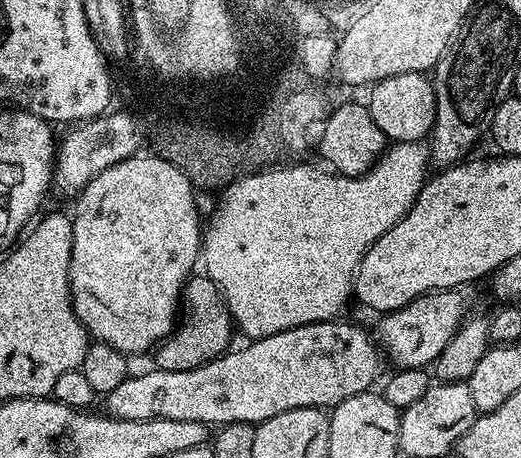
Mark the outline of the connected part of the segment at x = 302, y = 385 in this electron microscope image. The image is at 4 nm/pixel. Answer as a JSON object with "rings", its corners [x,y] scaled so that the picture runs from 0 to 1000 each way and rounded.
{"rings":[[[641,697],[637,701],[607,701],[595,710],[576,710],[574,714],[559,714],[551,723],[543,723],[536,731],[512,731],[511,736],[495,736],[476,747],[472,762],[449,760],[445,766],[434,766],[422,779],[415,779],[411,788],[399,788],[395,797],[384,797],[380,806],[367,810],[313,810],[311,806],[288,803],[288,814],[271,814],[265,819],[250,819],[236,836],[228,836],[228,845],[221,845],[221,854],[213,854],[200,869],[207,908],[226,910],[228,915],[351,915],[353,919],[380,919],[403,932],[422,932],[428,928],[449,928],[451,924],[466,924],[468,928],[495,930],[503,919],[520,915],[528,906],[536,906],[543,897],[566,897],[568,893],[624,893],[658,880],[666,871],[674,871],[674,862],[689,862],[691,858],[710,856],[718,847],[716,841],[724,832],[724,821],[731,814],[731,788],[735,790],[735,771],[727,760],[722,742],[714,734],[708,736],[685,710],[676,710],[664,697]]]}

